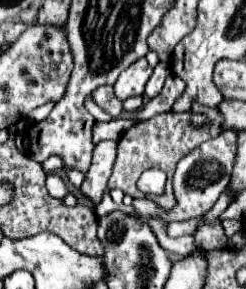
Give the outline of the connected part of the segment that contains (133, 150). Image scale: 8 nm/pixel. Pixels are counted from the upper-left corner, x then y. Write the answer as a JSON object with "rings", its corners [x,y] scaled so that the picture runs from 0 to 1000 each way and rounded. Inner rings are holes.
{"rings":[[[785,349],[785,370],[776,370],[776,391],[663,391],[663,398],[630,398],[622,412],[573,426],[565,439],[541,439],[524,446],[492,488],[476,495],[476,557],[467,557],[467,578],[459,578],[459,599],[443,612],[443,654],[492,654],[508,675],[533,675],[549,689],[549,675],[573,675],[557,661],[557,619],[581,592],[614,585],[614,578],[646,578],[679,599],[679,654],[671,654],[671,675],[654,682],[606,682],[614,696],[630,696],[638,709],[654,709],[654,723],[671,730],[695,730],[711,716],[711,675],[703,675],[703,647],[695,647],[695,619],[703,619],[703,592],[711,592],[711,571],[728,564],[736,543],[752,543],[768,522],[785,522],[817,488],[841,488],[858,474],[882,474],[898,453],[907,453],[907,398],[898,384],[882,377],[858,377],[858,370],[825,370],[817,356]],[[776,391],[825,391],[841,398],[850,412],[850,433],[833,446],[785,446],[768,433],[768,405]]]}

